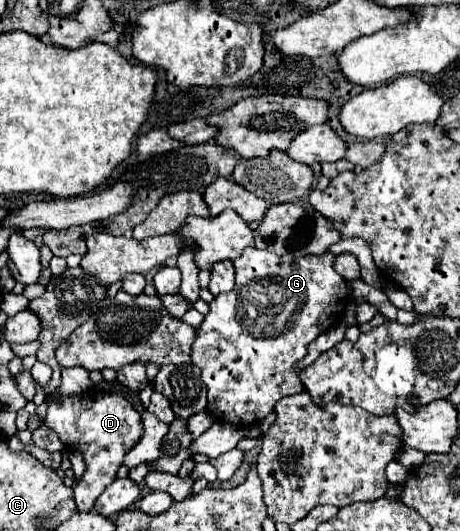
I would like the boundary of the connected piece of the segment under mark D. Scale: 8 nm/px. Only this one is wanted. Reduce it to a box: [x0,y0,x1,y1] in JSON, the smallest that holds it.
[43,391,143,511]

